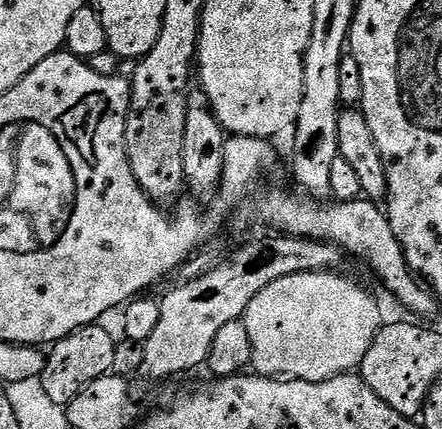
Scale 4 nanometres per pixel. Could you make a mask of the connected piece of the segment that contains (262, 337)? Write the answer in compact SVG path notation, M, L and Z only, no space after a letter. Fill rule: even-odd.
M292 274L264 286L252 298L244 319L252 338L250 363L257 375L324 382L361 365L384 319L377 302L356 281L338 275L342 274Z

